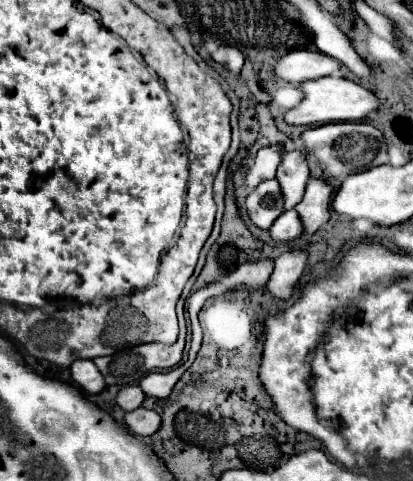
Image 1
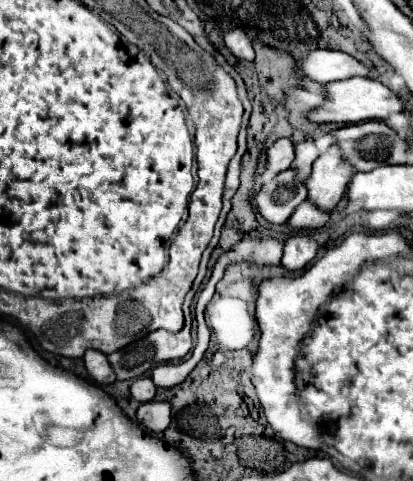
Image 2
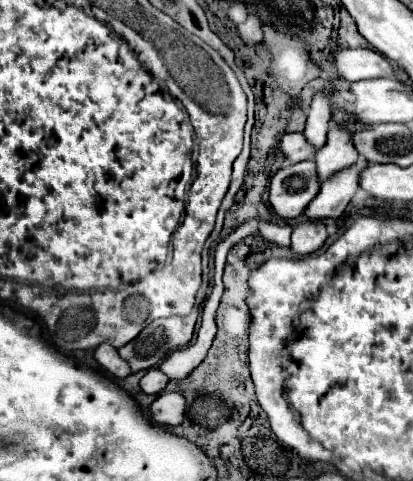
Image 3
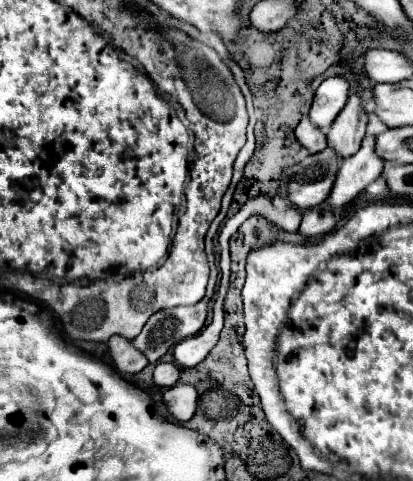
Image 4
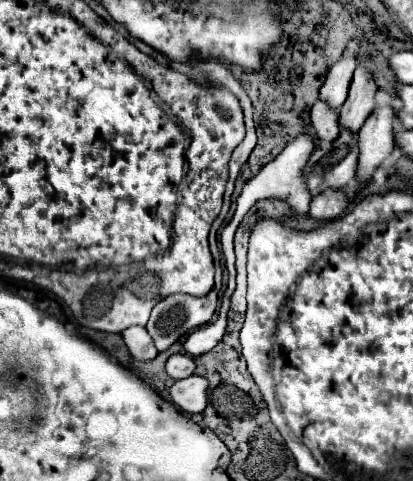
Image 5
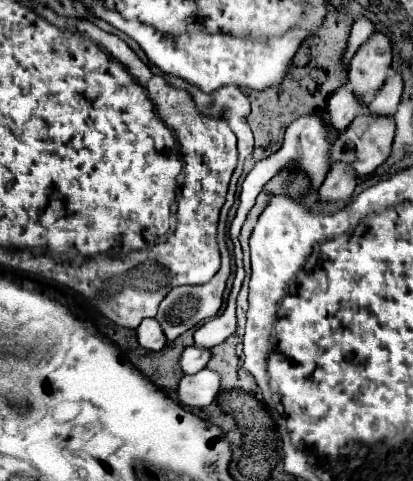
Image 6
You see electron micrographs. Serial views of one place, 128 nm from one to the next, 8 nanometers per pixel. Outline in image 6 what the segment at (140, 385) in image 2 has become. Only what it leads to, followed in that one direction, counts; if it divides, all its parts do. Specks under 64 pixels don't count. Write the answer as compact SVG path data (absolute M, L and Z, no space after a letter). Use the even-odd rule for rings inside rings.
M196 344L188 346L180 358L180 368L184 374L196 374L200 372L208 362L210 362L210 350L208 348L198 348Z

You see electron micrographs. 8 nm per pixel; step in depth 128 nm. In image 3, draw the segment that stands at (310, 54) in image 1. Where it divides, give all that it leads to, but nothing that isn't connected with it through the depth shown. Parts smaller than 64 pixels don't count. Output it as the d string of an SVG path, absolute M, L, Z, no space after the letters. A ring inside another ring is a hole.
M368 48L338 50L334 54L334 64L338 68L338 74L350 82L386 78L394 74L392 64L380 52Z

